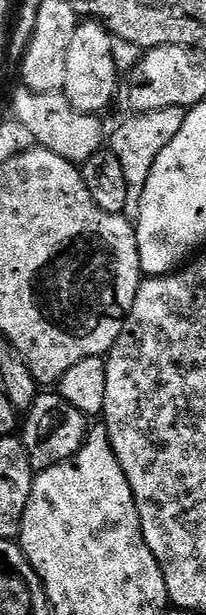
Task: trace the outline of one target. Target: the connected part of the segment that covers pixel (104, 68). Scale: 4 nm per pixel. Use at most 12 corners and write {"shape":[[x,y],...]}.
{"shape":[[80,22],[62,90],[77,110],[103,113],[121,87],[117,43]]}

